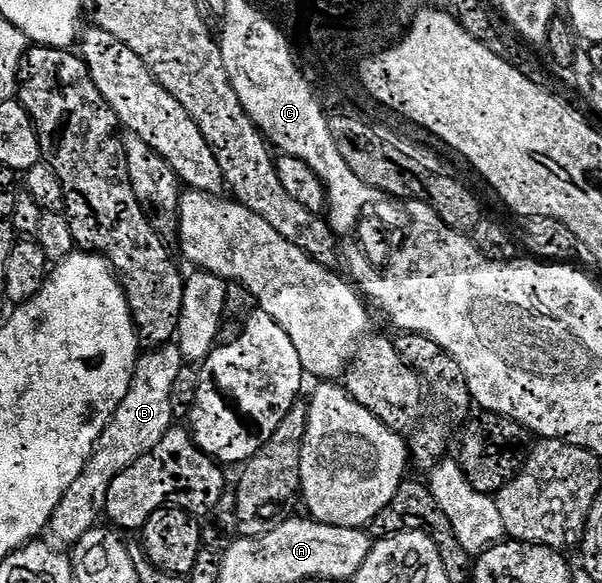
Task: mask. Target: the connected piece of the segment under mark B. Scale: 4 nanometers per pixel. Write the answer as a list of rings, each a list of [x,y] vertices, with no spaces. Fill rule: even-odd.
[[[175,343],[152,348],[136,360],[135,371],[131,375],[131,386],[127,389],[125,399],[121,399],[117,411],[111,416],[111,421],[95,444],[95,450],[87,460],[87,465],[77,475],[69,491],[65,491],[61,503],[57,503],[49,523],[42,531],[41,541],[49,548],[56,549],[56,554],[63,555],[74,549],[81,535],[96,528],[98,521],[95,520],[104,512],[107,492],[113,479],[117,479],[121,471],[128,469],[137,459],[141,459],[141,455],[151,451],[168,429],[172,428],[171,388],[179,377],[179,368],[184,368],[184,365],[183,356]]]

